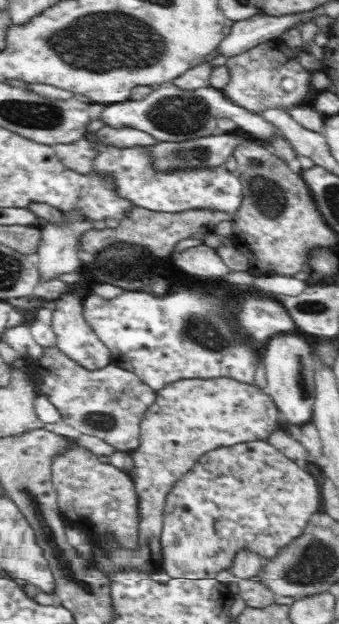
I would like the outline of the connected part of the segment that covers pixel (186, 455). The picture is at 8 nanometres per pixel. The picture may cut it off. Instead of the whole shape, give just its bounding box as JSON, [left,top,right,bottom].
[90,377,280,579]

